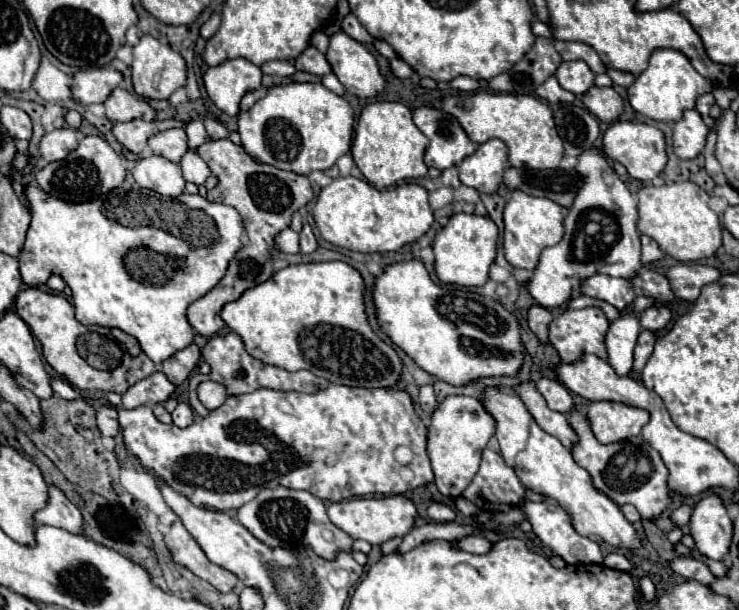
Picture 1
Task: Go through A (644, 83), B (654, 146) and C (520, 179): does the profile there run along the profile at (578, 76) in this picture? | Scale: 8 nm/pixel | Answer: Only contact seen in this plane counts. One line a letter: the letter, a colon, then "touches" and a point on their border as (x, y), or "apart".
A: apart
B: apart
C: apart

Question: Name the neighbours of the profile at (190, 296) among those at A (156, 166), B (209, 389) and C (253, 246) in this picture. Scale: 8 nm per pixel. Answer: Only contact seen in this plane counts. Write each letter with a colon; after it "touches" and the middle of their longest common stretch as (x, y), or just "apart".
A: touches (170, 196)
B: apart
C: touches (227, 263)

